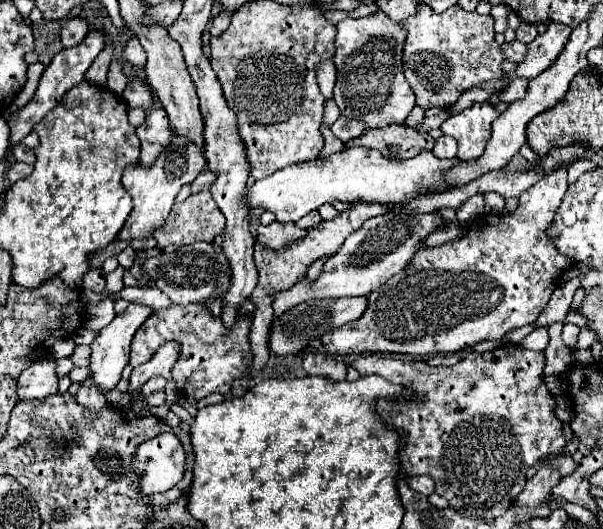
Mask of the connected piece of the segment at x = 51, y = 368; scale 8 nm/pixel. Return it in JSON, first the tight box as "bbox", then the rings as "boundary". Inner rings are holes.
{"bbox":[18,359,58,401],"boundary":[[[40,359],[20,373],[18,399],[20,401],[42,401],[48,395],[58,393],[58,377],[54,359]]]}

